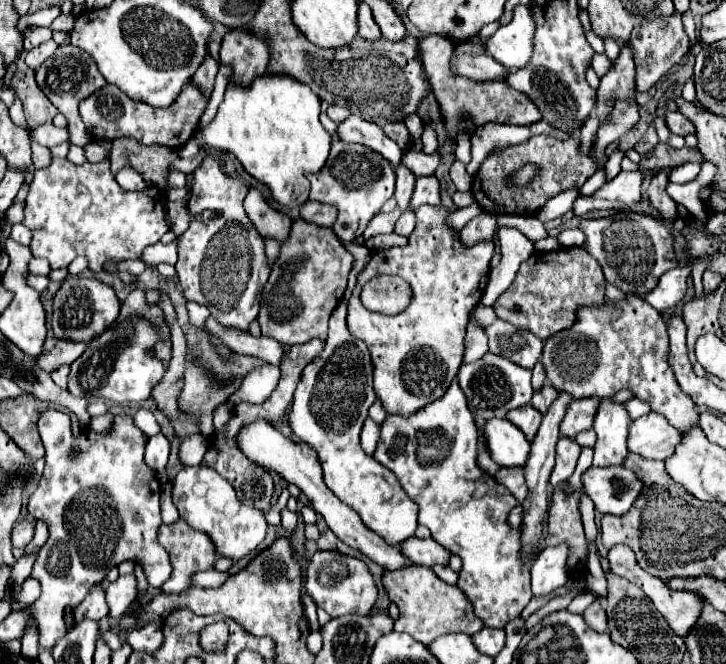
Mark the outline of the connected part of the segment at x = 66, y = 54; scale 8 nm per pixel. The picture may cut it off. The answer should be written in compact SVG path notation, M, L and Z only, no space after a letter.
M71 44L67 46L59 46L55 50L55 54L45 60L41 64L41 68L35 68L35 78L37 78L37 86L41 88L41 92L51 100L51 104L69 120L69 134L71 144L75 144L80 147L91 142L91 136L87 134L87 128L79 112L77 112L77 106L81 100L85 100L89 94L93 94L95 90L99 90L101 86L105 86L105 78L101 76L97 64L93 62L93 58L83 52L81 48L75 48Z

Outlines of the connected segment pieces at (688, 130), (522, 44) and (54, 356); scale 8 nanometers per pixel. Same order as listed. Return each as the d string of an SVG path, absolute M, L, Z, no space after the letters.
M667 112L665 122L673 134L679 134L679 136L695 134L695 126L681 112Z
M517 4L513 8L511 22L499 26L493 36L483 40L477 32L465 42L483 44L487 54L491 54L505 68L523 68L533 54L533 20L529 20L529 8Z
M57 340L55 348L49 354L39 356L41 368L45 368L47 372L53 372L61 364L71 364L85 352L85 348L87 348L87 344L81 344L75 340Z

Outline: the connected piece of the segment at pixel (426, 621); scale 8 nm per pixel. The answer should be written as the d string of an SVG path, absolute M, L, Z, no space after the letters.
M409 566L403 568L401 572L385 572L383 586L389 594L389 600L395 602L399 608L395 632L407 632L425 646L429 646L435 638L443 634L463 632L473 636L485 626L481 618L475 616L473 606L467 600L465 592L461 592L457 586L445 584L443 580L433 576L433 572L429 572L429 568L425 566Z

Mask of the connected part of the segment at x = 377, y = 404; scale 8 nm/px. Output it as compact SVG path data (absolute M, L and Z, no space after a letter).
M375 400L375 402L371 404L371 408L369 408L369 418L371 418L373 422L381 424L381 422L385 420L385 416L387 416L387 412L385 412L385 408L383 408L381 400Z

